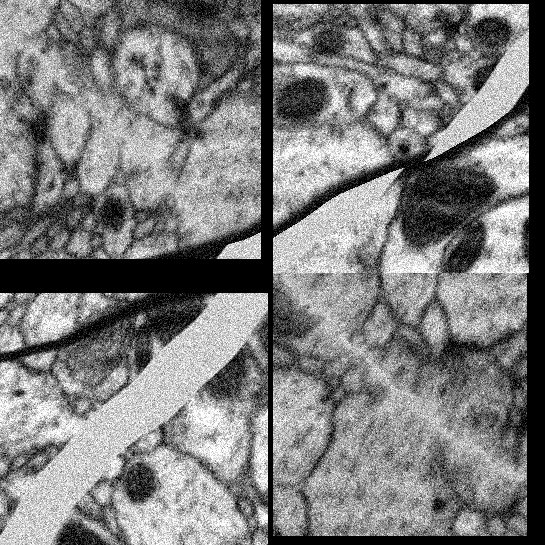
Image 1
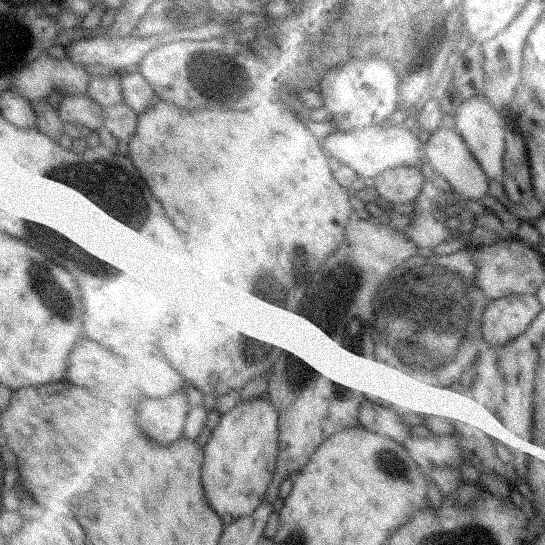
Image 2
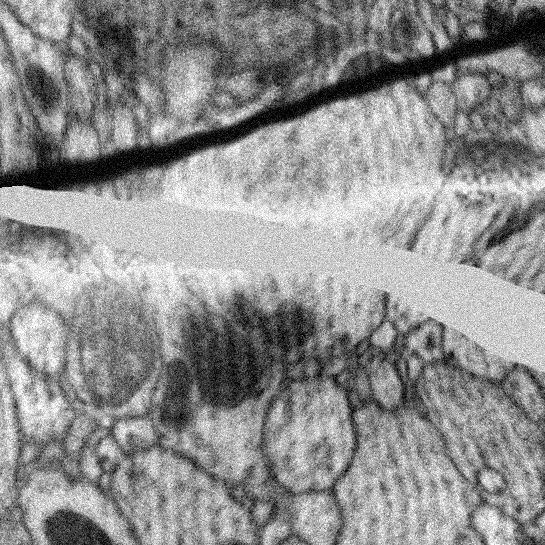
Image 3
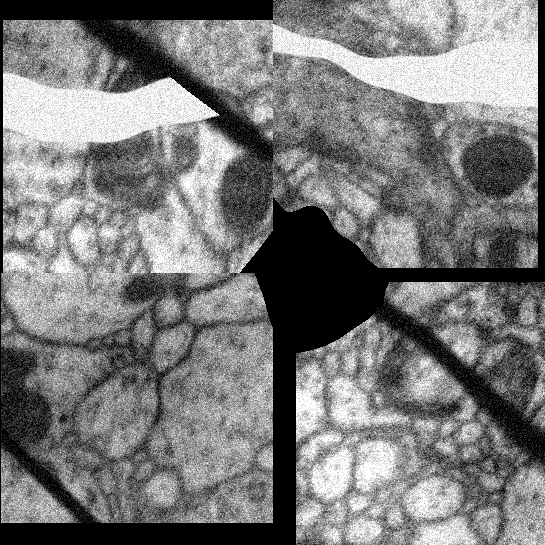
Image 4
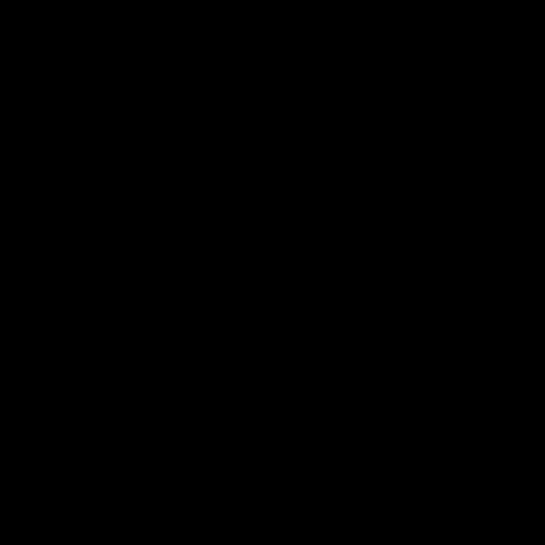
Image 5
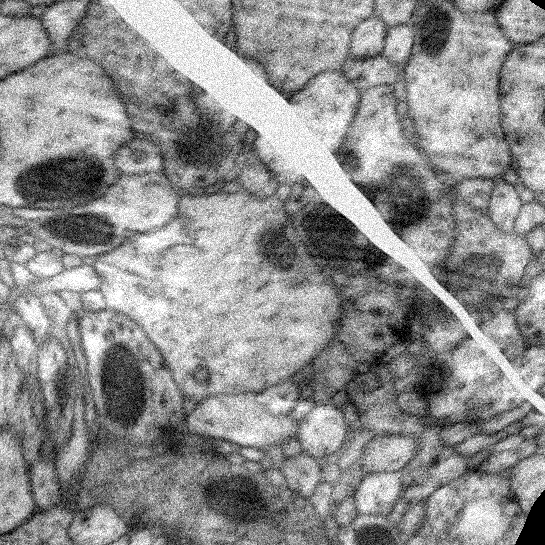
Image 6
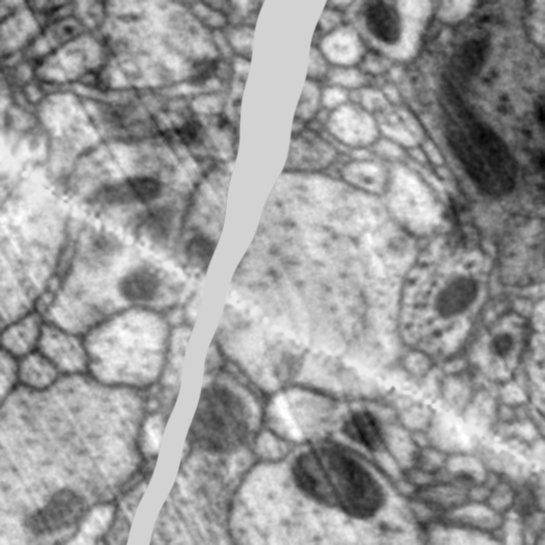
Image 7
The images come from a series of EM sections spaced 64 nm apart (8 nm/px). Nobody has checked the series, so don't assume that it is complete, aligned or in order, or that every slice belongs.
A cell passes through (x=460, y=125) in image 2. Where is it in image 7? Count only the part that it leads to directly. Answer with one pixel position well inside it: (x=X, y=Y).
(x=342, y=47)

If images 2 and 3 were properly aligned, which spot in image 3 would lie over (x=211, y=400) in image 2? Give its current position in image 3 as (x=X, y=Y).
(x=346, y=358)

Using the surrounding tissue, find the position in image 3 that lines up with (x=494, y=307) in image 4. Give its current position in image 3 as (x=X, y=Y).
(x=49, y=411)

